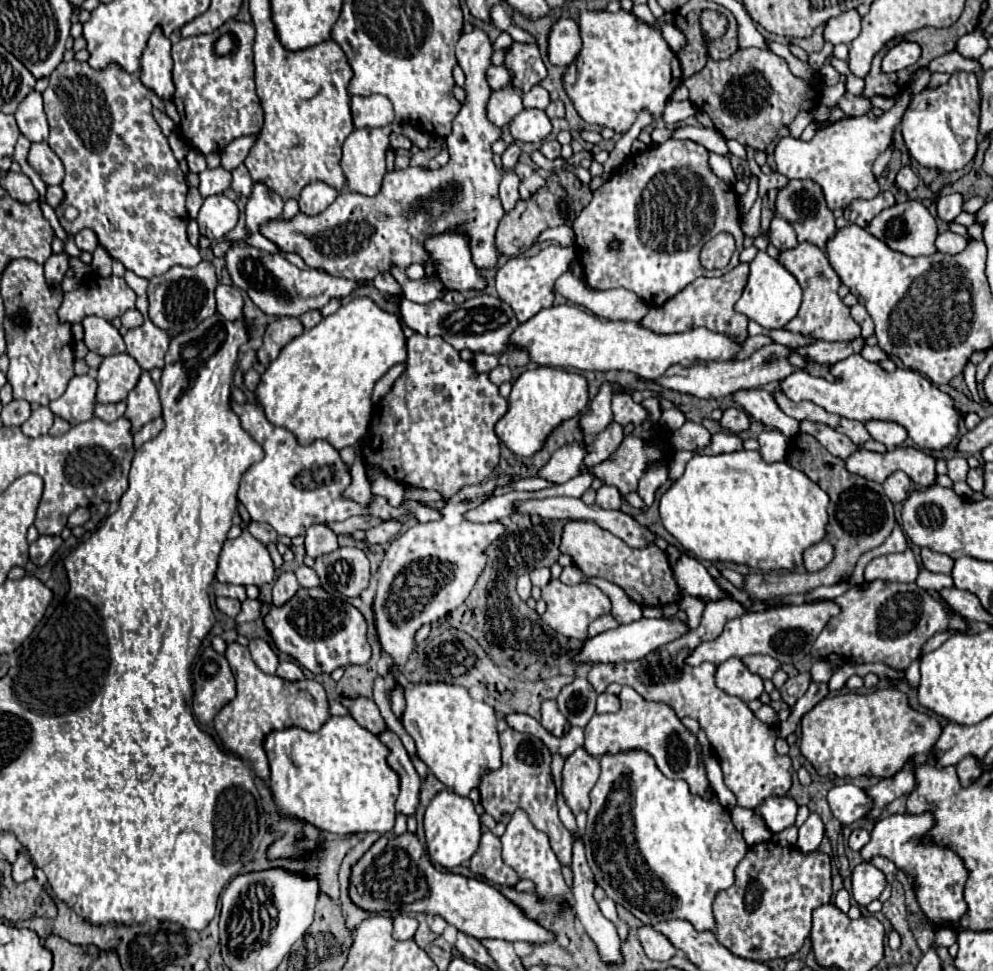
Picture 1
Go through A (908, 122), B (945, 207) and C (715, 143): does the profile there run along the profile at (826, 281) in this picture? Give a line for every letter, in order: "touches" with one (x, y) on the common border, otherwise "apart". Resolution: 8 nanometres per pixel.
A: apart
B: apart
C: apart

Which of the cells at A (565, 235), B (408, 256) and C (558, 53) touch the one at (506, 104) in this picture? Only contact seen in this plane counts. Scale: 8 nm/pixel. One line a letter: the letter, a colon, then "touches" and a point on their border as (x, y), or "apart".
A: apart
B: touches (486, 113)
C: apart

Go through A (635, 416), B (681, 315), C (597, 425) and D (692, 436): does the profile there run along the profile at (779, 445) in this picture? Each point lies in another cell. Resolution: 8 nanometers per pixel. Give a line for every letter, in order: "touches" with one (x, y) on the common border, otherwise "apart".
A: apart
B: apart
C: apart
D: apart

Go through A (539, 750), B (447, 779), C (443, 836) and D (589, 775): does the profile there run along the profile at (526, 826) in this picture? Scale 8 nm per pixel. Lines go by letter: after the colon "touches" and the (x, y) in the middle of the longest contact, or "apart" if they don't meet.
A: touches (537, 829)
B: apart
C: apart
D: apart

